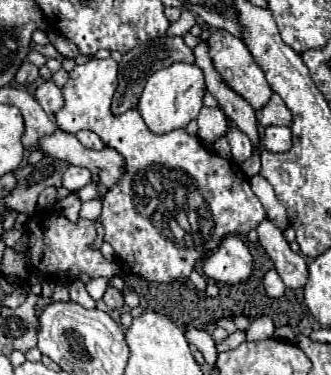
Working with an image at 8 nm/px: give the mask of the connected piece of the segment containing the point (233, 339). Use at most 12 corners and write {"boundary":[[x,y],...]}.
{"boundary":[[234,332],[217,345],[218,353],[232,350],[246,340],[244,332]]}

